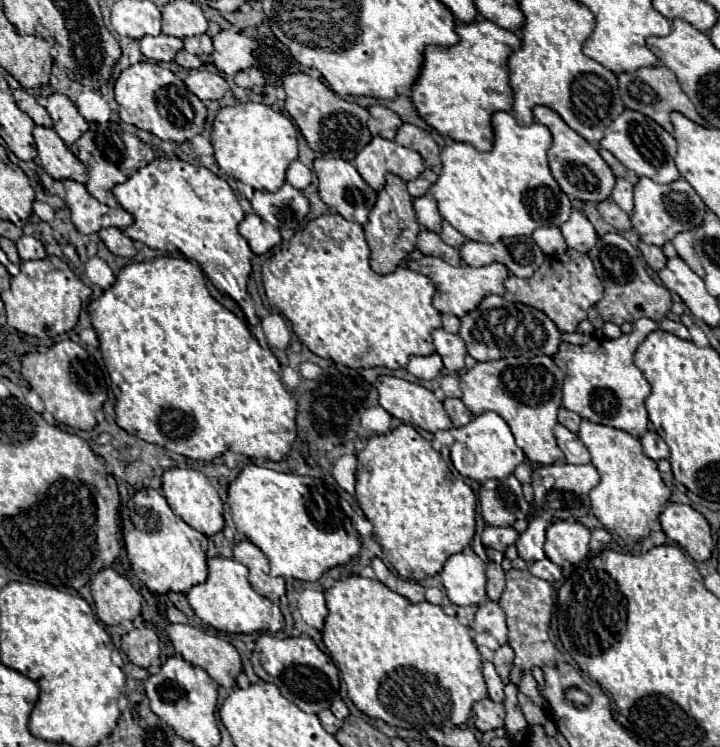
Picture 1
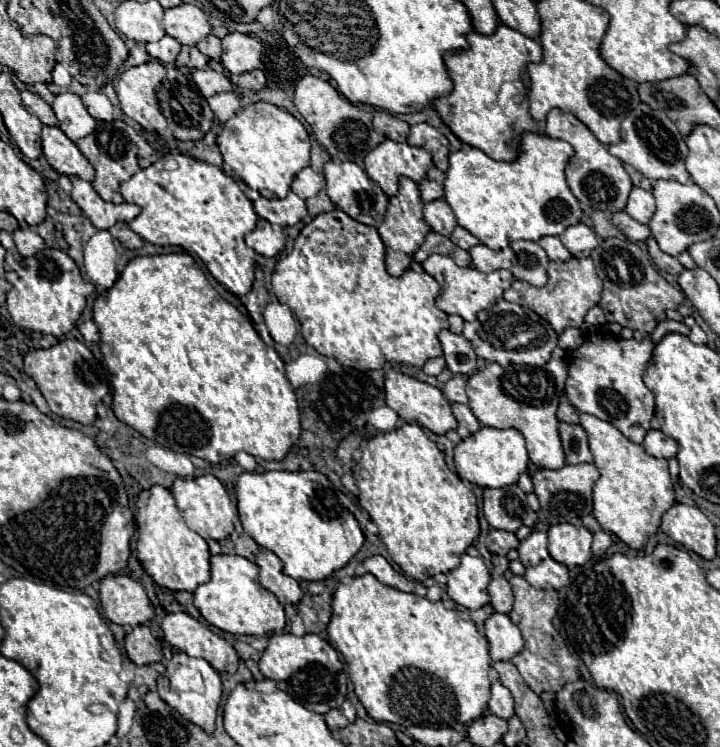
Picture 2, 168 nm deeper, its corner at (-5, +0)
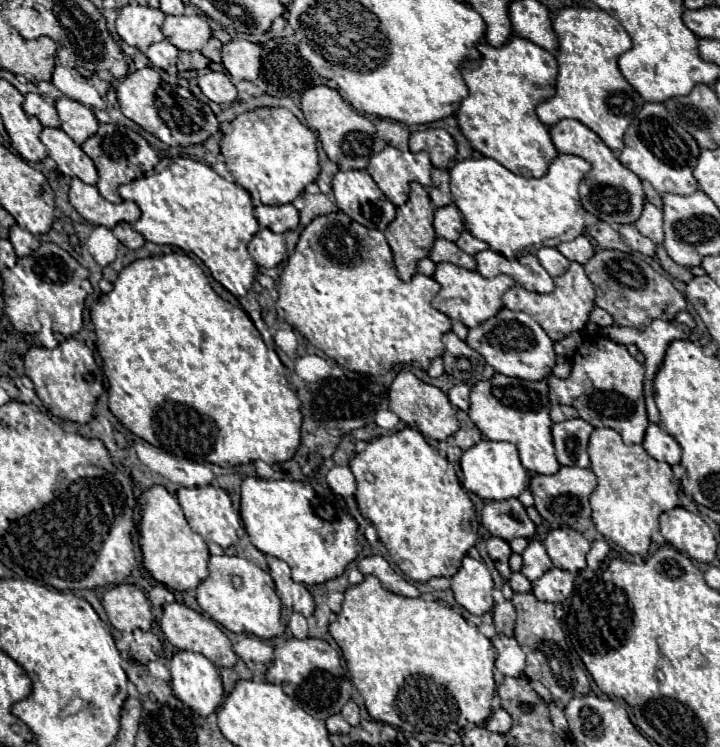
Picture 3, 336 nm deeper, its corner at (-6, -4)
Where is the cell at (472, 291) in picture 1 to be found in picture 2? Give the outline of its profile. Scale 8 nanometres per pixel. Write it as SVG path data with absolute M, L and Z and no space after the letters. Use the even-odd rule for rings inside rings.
M431 254L421 266L441 286L441 292L437 296L437 306L447 314L459 314L467 322L475 320L475 316L481 310L489 308L495 300L499 300L503 296L503 292L507 288L511 288L511 282L515 280L515 276L509 270L495 270L495 272L485 274L485 272L479 272L477 268L473 268L473 266L461 268L449 256L443 256L443 254Z

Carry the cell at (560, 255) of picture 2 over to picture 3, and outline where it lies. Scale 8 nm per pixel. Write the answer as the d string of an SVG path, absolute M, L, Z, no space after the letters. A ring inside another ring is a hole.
M542 248L536 256L538 256L540 264L546 268L546 272L548 272L552 278L564 274L566 268L570 266L570 262L568 262L556 248Z

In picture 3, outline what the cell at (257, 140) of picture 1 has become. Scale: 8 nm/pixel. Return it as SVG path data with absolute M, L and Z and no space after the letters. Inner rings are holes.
M256 108L236 116L230 122L230 132L226 132L220 142L220 152L226 158L234 182L244 190L248 190L252 196L258 194L260 202L270 206L290 204L296 196L304 192L308 184L316 182L320 174L320 164L316 154L316 134L286 108Z

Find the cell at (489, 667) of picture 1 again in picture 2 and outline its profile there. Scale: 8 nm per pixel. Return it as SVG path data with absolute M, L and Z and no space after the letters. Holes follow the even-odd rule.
M493 680L493 684L491 684L489 712L499 718L505 718L505 720L509 720L515 714L513 712L513 696L499 680Z

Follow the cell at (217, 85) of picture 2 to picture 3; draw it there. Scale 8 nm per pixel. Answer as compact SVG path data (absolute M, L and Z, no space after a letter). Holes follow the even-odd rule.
M204 72L198 76L198 86L216 104L232 104L236 100L236 86L224 72Z

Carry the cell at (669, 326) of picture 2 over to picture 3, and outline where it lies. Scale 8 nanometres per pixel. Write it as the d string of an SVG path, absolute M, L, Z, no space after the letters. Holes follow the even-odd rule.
M652 320L652 324L646 326L644 330L608 326L608 328L604 328L604 334L618 344L624 344L624 346L634 344L644 354L644 358L650 360L650 366L646 366L646 376L644 376L644 396L646 396L646 406L648 406L648 420L658 424L660 412L658 412L654 396L652 396L652 380L664 360L664 354L666 354L670 342L688 338L688 334L666 320Z

